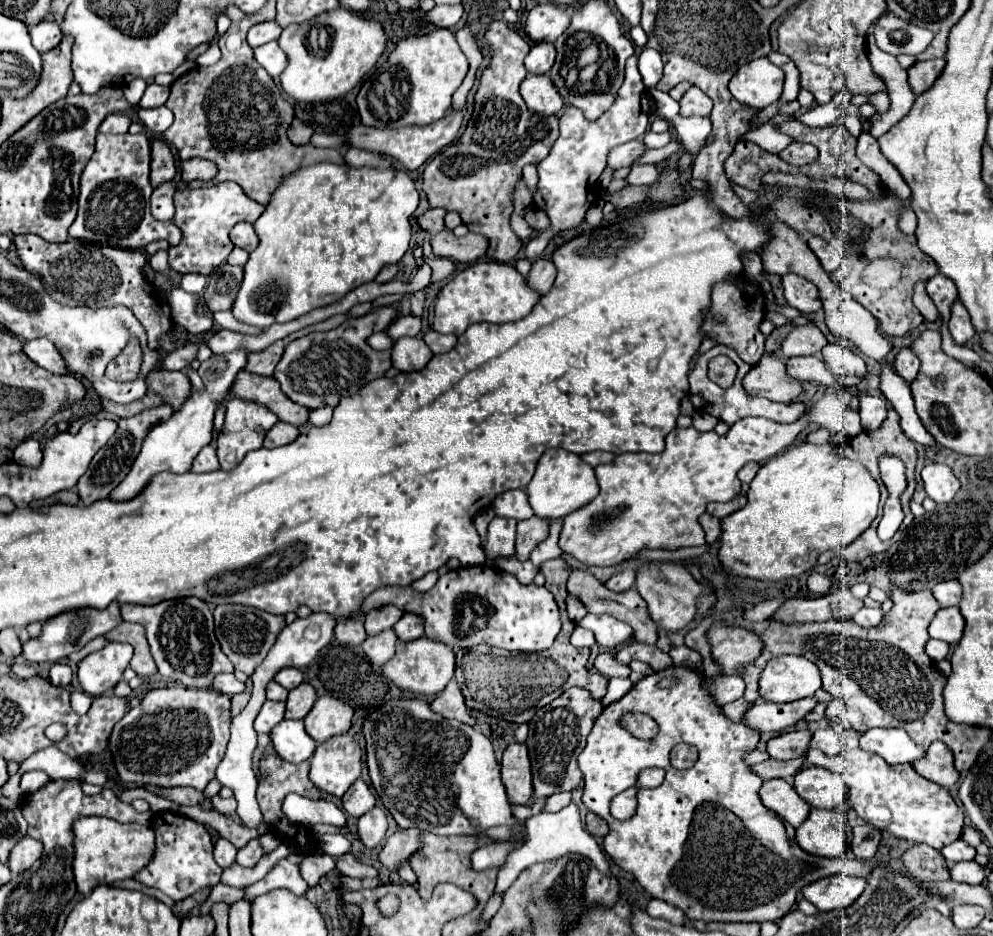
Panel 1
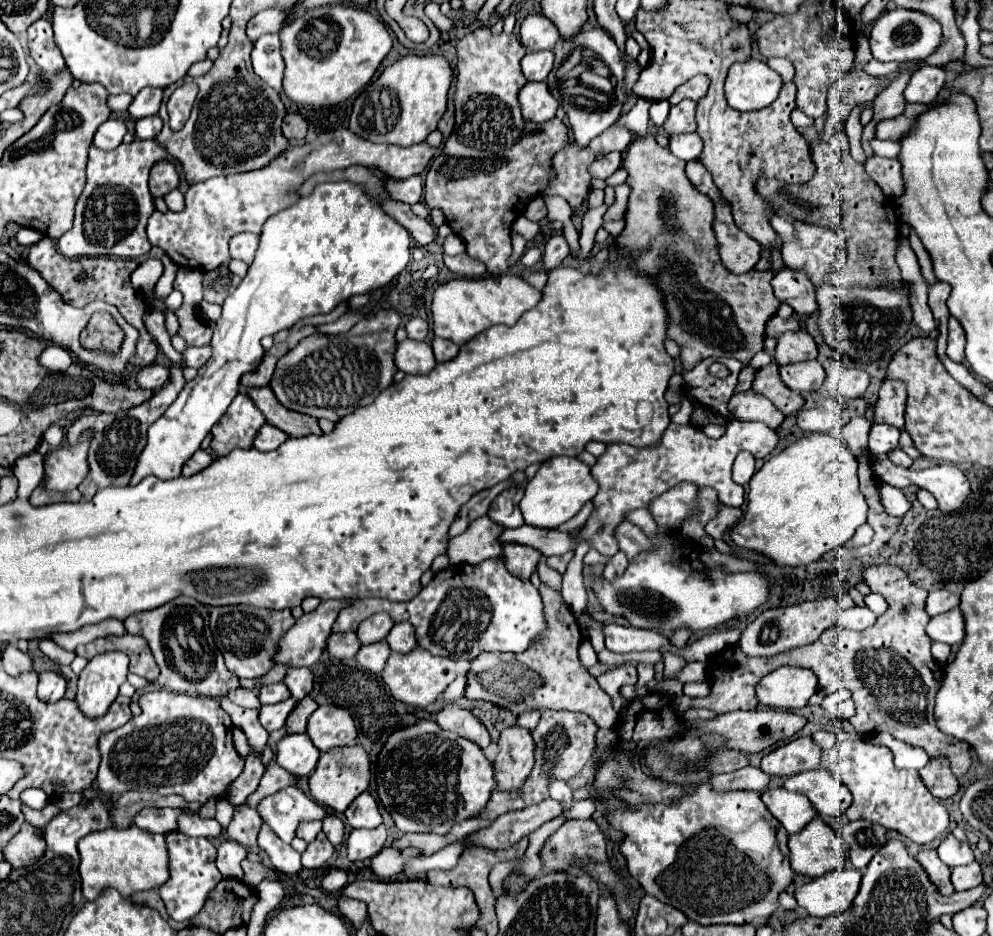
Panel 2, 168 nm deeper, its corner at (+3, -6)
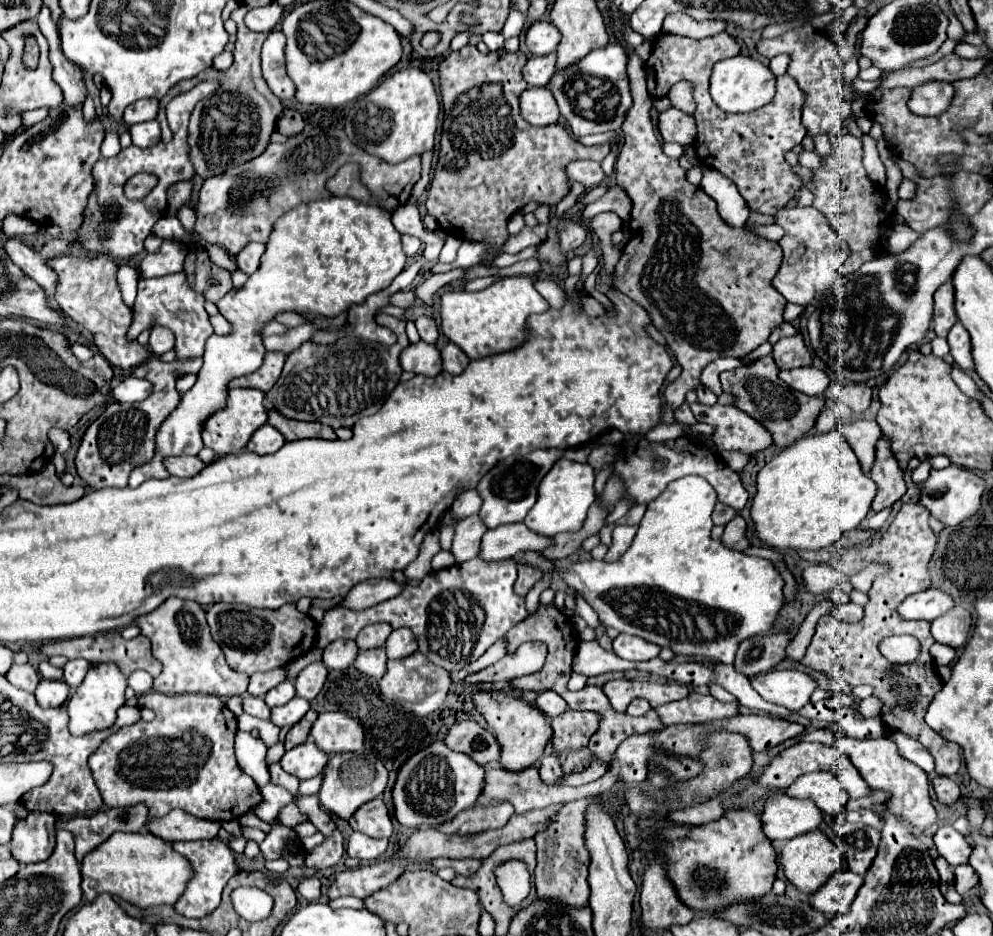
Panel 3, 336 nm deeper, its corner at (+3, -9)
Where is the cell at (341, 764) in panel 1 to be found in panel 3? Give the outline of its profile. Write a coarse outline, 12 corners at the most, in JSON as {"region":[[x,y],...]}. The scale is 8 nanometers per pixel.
{"region":[[336,753],[318,797],[350,819],[382,795],[388,769],[374,755]]}

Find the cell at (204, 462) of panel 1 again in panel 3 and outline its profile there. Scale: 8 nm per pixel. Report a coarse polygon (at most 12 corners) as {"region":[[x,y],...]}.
{"region":[[166,457],[174,477],[194,477],[204,469],[198,457]]}

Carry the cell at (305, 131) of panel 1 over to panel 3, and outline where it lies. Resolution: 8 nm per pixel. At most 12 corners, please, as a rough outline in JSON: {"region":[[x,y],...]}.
{"region":[[284,109],[276,131],[290,137],[304,129],[296,109]]}

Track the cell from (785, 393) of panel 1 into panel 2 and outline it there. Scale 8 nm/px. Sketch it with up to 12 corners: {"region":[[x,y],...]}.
{"region":[[754,390],[734,394],[736,420],[760,420],[778,428],[784,414]]}

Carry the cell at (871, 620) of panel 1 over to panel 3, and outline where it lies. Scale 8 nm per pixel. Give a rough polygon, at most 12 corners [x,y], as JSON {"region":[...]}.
{"region":[[854,603],[838,605],[832,615],[840,621],[854,623],[864,617],[864,609]]}

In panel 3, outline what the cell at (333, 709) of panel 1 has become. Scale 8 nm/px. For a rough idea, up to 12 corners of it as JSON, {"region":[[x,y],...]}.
{"region":[[340,711],[322,713],[310,735],[324,753],[360,751],[360,723]]}

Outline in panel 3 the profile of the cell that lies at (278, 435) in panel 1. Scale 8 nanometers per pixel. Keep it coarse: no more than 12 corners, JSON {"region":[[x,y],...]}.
{"region":[[266,423],[250,437],[246,451],[268,455],[278,451],[284,439]]}

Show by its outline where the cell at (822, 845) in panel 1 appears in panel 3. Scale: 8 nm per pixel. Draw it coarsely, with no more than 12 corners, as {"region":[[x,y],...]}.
{"region":[[822,831],[780,849],[786,879],[812,895],[838,871],[842,851]]}

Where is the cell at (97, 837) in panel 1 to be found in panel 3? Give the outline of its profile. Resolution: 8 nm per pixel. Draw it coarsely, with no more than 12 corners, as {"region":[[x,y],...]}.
{"region":[[148,831],[84,857],[86,901],[174,905],[194,869]]}

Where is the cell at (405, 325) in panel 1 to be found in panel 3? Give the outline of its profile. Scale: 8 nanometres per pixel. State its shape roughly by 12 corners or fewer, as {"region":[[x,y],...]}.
{"region":[[418,317],[422,341],[436,343],[438,327],[432,317]]}

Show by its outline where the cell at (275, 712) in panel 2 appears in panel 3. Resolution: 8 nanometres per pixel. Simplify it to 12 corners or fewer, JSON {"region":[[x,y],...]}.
{"region":[[294,697],[272,709],[278,727],[296,725],[310,711],[310,701]]}

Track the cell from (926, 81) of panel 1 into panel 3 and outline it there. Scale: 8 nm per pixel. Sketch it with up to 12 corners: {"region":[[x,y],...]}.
{"region":[[950,83],[912,89],[908,109],[920,117],[942,115],[954,97]]}

